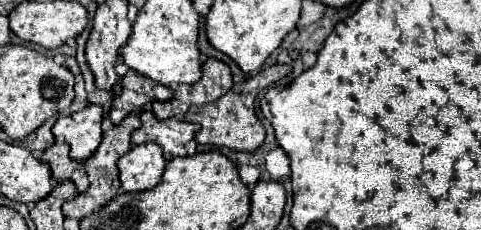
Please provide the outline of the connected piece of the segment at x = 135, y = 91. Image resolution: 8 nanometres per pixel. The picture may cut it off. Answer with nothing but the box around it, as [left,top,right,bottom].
[109,71,173,125]

